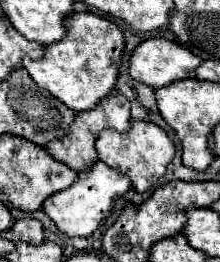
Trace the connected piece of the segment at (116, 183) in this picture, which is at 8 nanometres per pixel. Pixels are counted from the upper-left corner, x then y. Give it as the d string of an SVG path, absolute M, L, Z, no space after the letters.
M97 161L93 169L81 171L79 179L71 187L51 195L43 203L43 211L53 219L59 231L63 231L67 237L91 237L111 215L115 197L123 197L129 189L133 189L133 185L127 175Z

